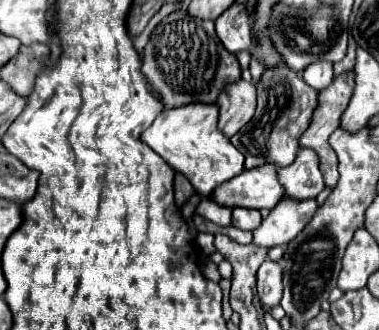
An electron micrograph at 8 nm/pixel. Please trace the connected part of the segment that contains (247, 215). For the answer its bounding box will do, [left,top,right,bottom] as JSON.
[232,208,262,230]

